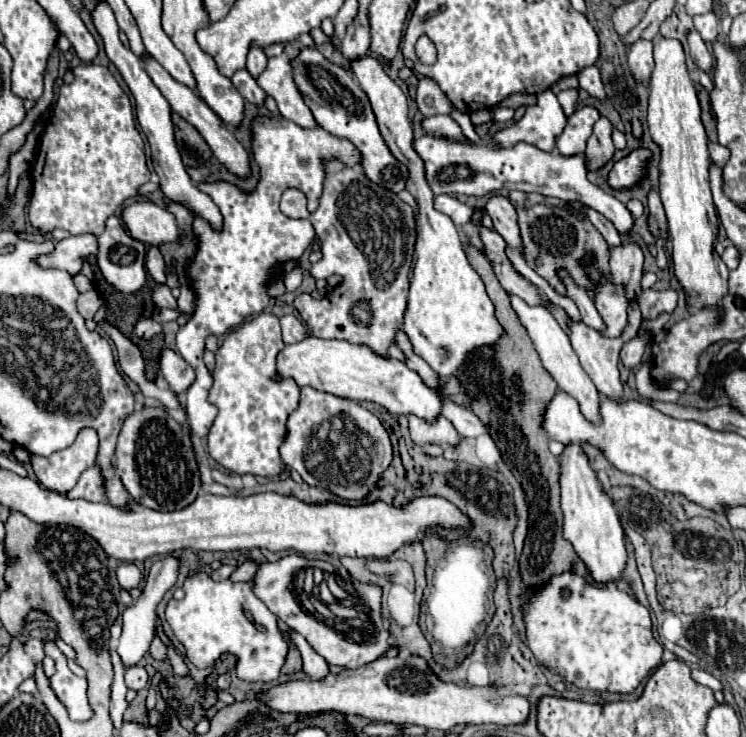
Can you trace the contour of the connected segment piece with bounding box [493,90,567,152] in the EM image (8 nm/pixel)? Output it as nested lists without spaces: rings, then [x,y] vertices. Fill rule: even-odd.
[[[545,90],[537,94],[535,106],[527,106],[525,116],[517,124],[511,124],[511,128],[497,132],[493,140],[501,146],[527,142],[545,152],[551,152],[555,148],[555,138],[564,130],[566,123],[566,116],[561,104],[557,102],[557,96],[551,90]]]

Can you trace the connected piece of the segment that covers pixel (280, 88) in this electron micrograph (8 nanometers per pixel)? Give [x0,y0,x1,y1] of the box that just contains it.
[257,44,317,128]

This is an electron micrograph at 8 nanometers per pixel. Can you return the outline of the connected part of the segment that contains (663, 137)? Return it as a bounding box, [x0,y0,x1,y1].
[647,36,729,308]

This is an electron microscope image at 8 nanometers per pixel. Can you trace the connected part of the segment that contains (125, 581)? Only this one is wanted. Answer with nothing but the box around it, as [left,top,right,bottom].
[117,562,143,590]

